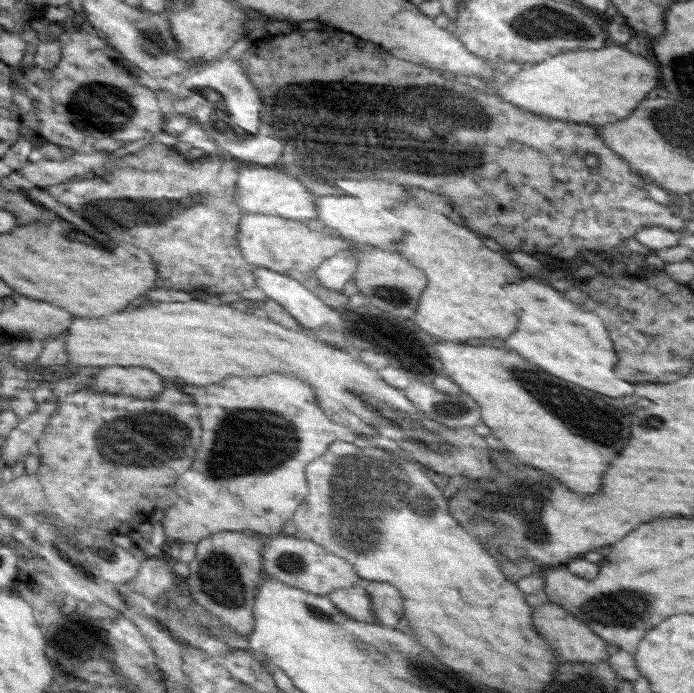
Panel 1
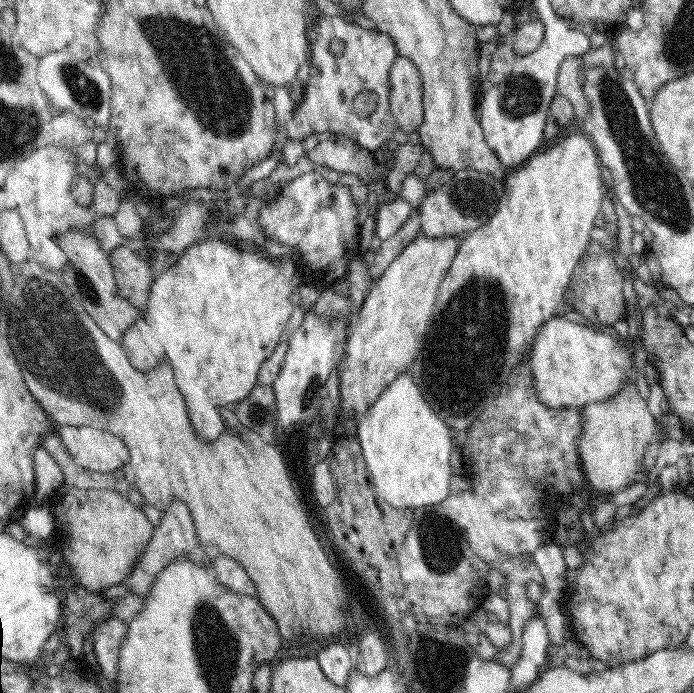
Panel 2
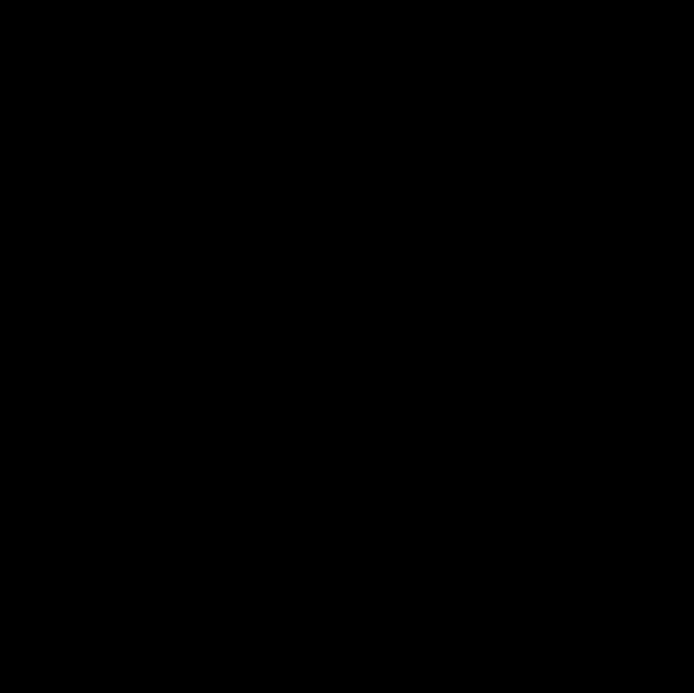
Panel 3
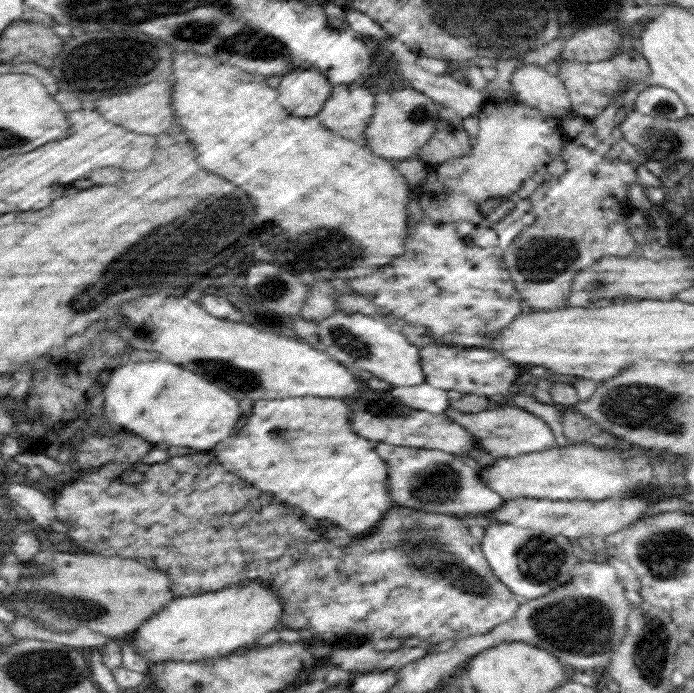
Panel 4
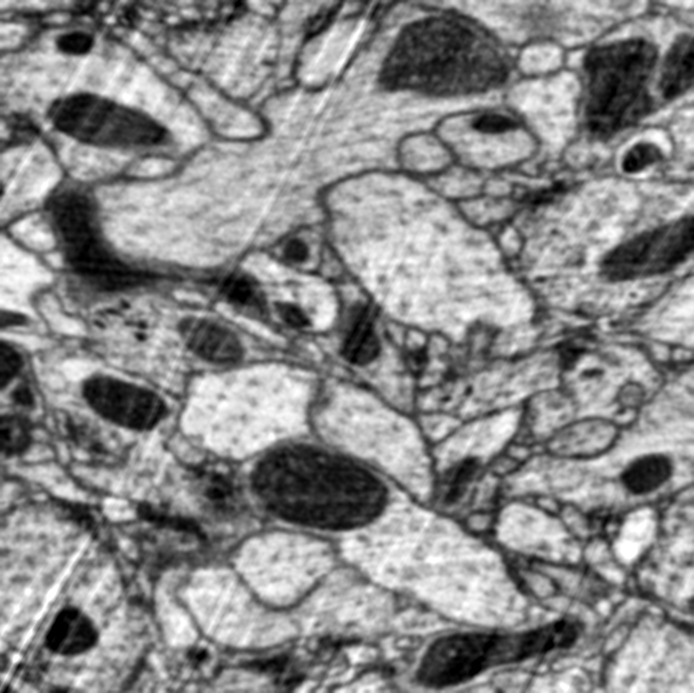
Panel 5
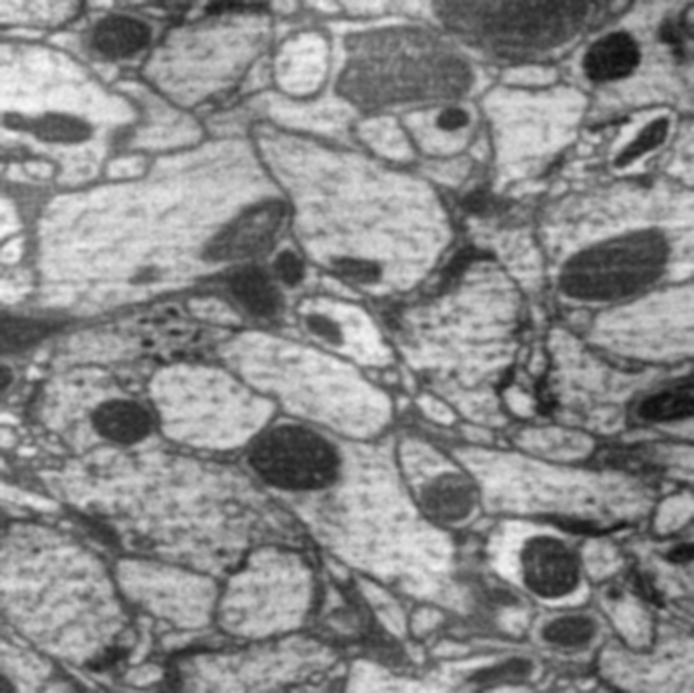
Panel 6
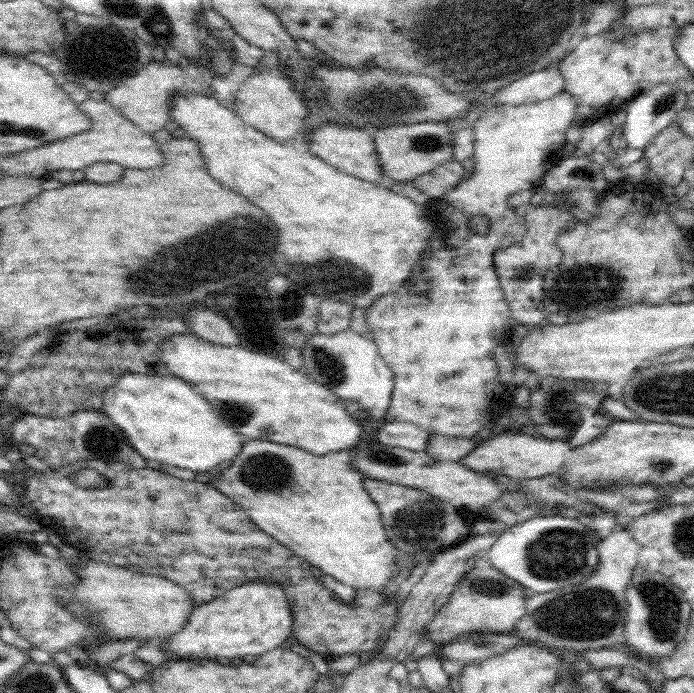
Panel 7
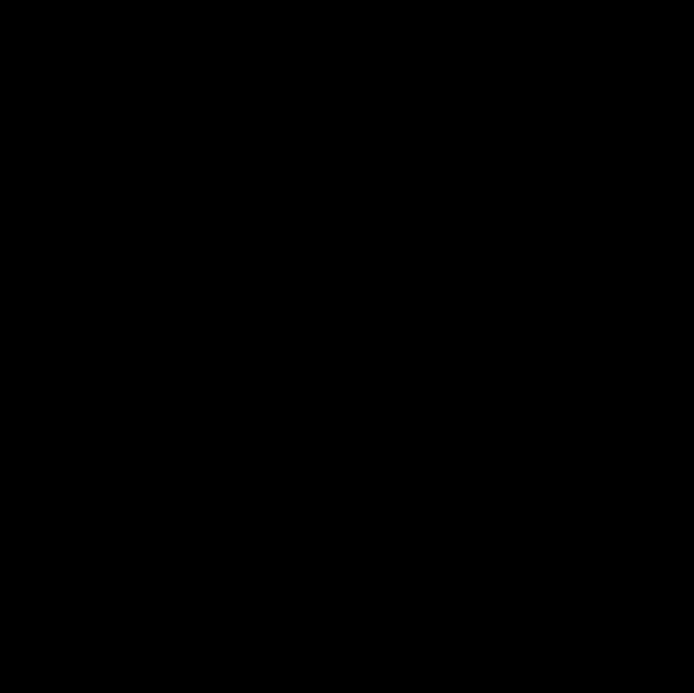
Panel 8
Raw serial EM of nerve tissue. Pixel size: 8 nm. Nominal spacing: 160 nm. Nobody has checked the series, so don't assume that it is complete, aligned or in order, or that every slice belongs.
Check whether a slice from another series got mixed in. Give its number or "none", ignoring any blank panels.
none

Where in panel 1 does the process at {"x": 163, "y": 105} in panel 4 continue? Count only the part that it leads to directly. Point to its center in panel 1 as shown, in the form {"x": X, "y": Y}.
{"x": 564, "y": 633}

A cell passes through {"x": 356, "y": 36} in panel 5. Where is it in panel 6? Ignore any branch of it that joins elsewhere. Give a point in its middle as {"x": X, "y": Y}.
{"x": 300, "y": 66}

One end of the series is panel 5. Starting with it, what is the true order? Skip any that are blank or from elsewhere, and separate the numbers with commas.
5, 2, 6, 7, 4, 1

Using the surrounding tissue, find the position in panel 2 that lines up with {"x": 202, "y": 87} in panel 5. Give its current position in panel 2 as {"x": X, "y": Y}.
{"x": 133, "y": 542}

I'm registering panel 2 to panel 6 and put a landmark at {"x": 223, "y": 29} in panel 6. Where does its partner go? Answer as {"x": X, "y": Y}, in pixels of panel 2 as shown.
{"x": 82, "y": 532}

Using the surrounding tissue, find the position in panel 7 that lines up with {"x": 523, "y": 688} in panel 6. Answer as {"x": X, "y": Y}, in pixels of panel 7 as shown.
{"x": 531, "y": 678}

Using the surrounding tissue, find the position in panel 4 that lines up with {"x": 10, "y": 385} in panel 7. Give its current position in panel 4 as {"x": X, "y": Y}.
{"x": 33, "y": 395}

